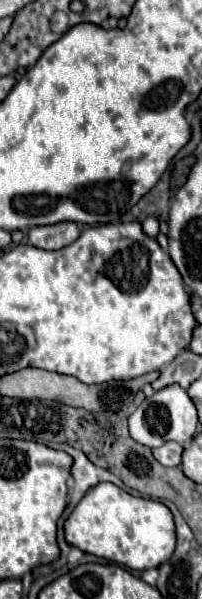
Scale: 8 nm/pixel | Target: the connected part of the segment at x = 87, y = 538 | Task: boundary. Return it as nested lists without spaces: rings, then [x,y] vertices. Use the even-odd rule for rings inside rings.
[[[101,482],[83,496],[67,518],[65,538],[83,552],[133,570],[149,570],[167,562],[175,552],[175,522],[171,510],[163,502],[137,498],[111,482]]]

